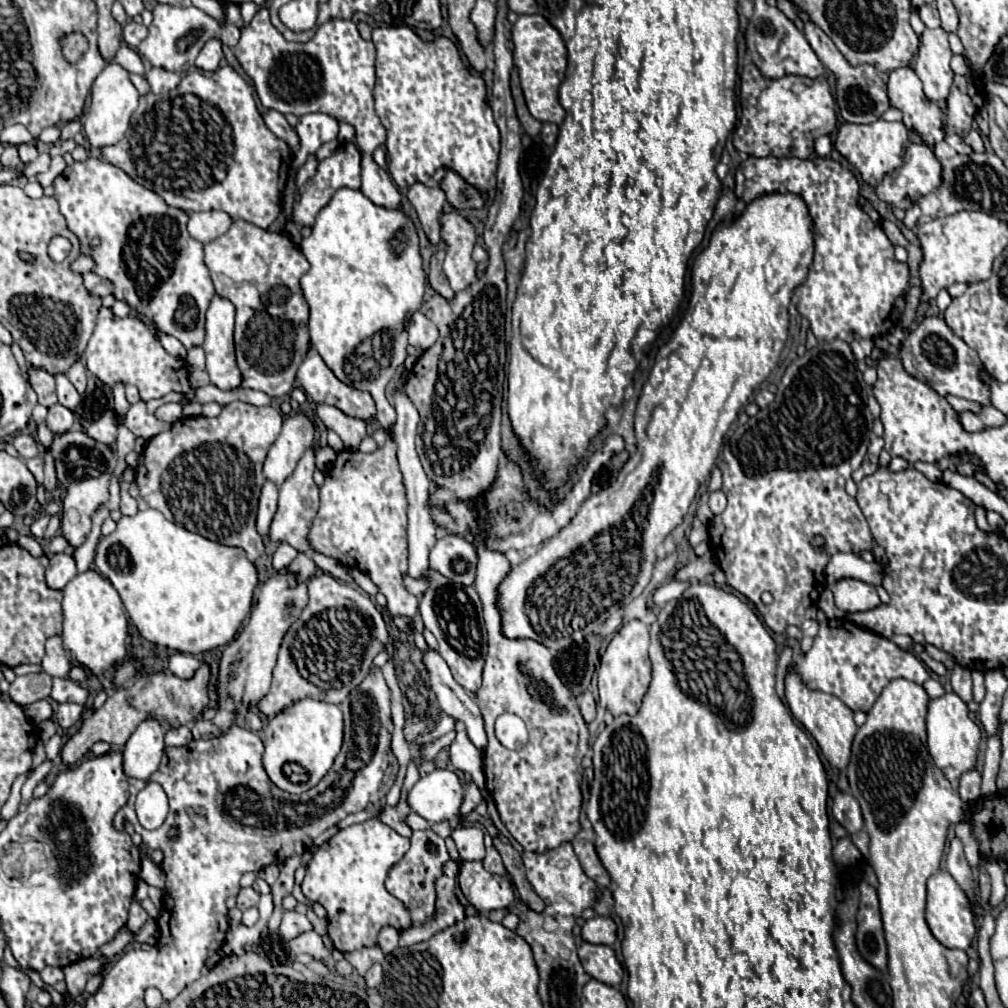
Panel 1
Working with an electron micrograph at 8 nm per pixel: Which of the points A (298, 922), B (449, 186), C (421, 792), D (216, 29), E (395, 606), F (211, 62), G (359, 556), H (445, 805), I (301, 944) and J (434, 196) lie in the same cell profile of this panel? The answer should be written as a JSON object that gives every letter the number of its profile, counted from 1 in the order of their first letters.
{"A":1,"B":2,"C":3,"D":4,"E":5,"F":6,"G":5,"H":3,"I":7,"J":8}

